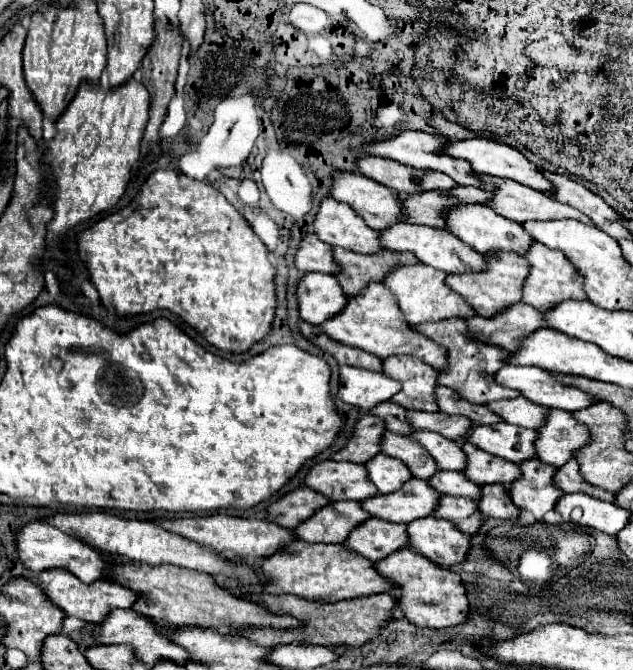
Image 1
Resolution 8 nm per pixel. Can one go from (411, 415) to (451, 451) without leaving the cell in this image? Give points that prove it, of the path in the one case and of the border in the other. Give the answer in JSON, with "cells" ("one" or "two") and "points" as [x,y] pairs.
{"cells":"two","points":[[415,430],[423,429],[426,431],[436,432],[440,435],[443,435],[444,437],[447,437],[448,439],[462,441]]}

